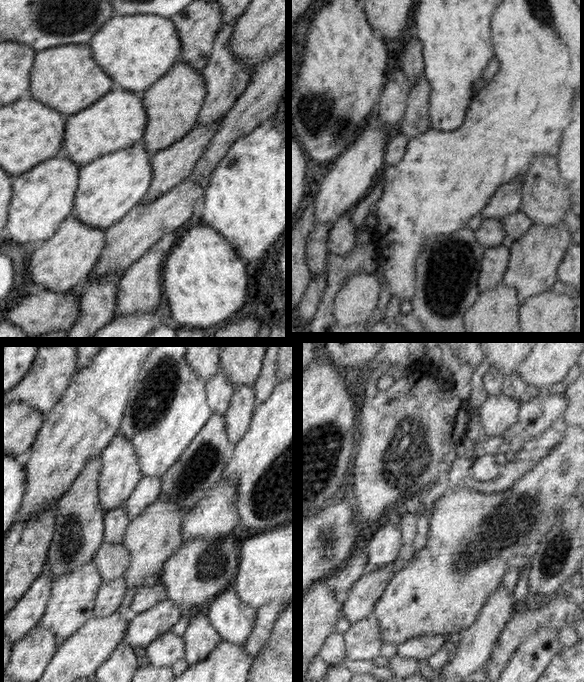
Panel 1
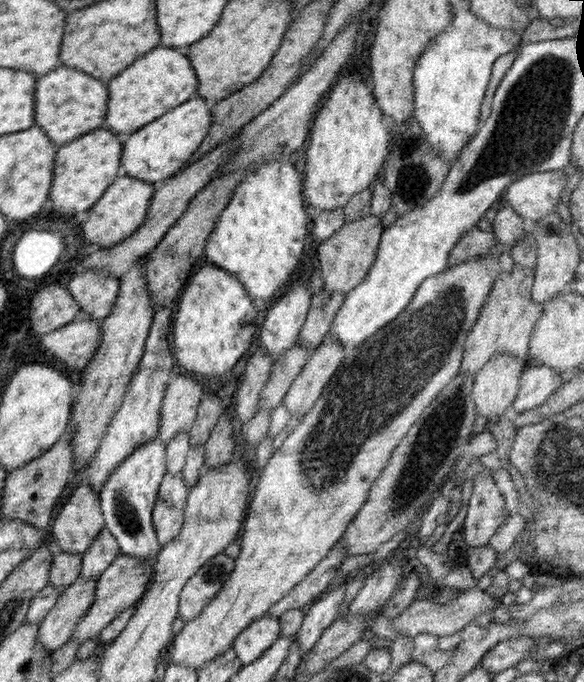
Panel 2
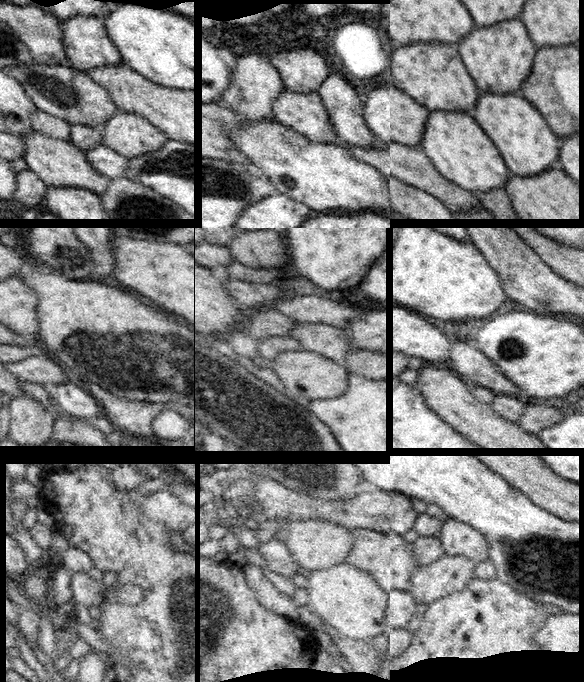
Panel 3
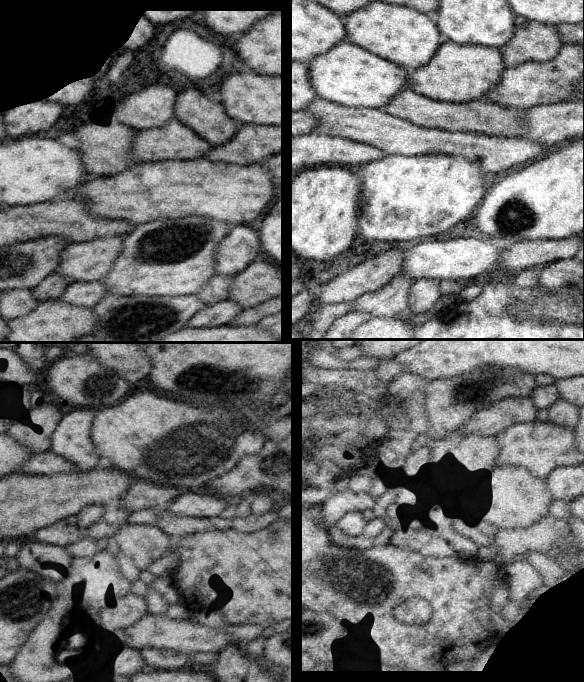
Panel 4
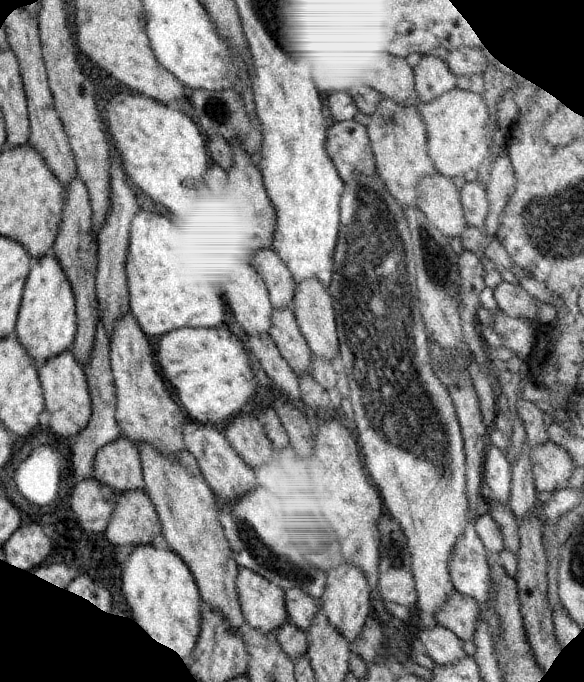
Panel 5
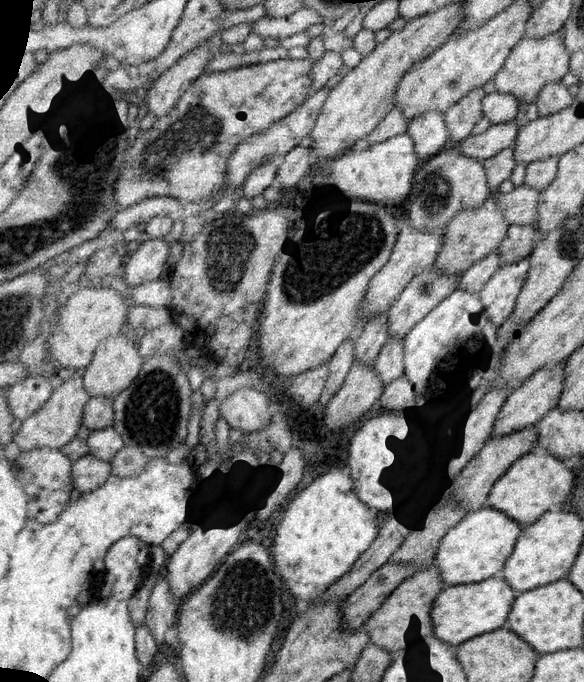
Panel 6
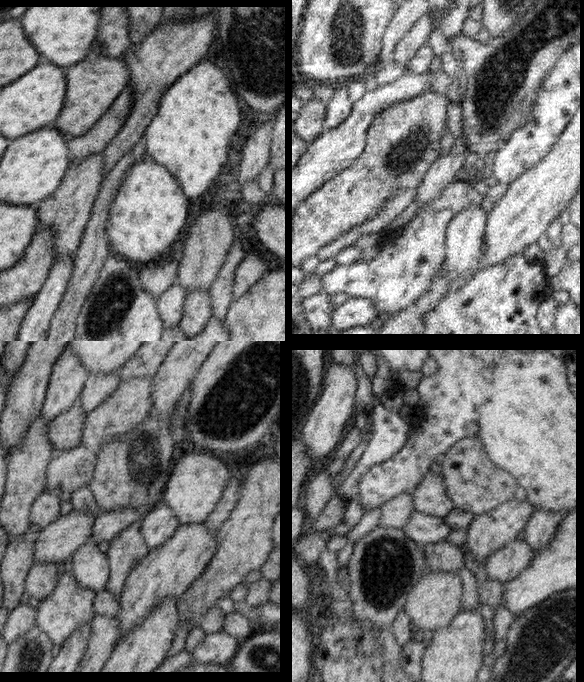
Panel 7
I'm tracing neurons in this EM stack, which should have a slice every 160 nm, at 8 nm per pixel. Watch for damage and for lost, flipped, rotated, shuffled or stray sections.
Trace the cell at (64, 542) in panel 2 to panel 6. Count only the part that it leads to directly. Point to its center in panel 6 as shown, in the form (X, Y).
(498, 296)

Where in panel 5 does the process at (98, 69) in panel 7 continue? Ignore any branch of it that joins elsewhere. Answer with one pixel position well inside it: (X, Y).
(30, 203)

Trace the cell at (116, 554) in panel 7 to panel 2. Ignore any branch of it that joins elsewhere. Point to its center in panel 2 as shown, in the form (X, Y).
(211, 679)

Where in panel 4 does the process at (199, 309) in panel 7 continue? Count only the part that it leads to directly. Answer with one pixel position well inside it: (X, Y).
(221, 314)

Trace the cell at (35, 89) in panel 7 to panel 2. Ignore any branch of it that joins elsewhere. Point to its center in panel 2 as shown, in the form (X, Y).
(164, 78)

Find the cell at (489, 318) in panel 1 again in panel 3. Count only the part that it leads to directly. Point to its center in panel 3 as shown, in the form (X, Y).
(315, 545)

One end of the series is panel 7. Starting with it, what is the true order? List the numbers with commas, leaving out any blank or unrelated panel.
7, 6, 1, 4, 3, 5, 2

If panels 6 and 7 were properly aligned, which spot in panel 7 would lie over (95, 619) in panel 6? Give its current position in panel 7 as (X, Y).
(414, 364)

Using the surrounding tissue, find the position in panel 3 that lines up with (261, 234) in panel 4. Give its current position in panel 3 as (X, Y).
(317, 221)

